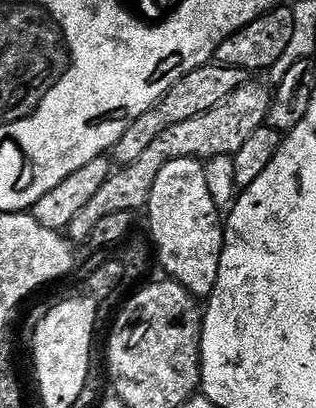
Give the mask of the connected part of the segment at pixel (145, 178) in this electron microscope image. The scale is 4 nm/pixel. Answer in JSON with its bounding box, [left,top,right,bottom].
[66,81,272,245]

